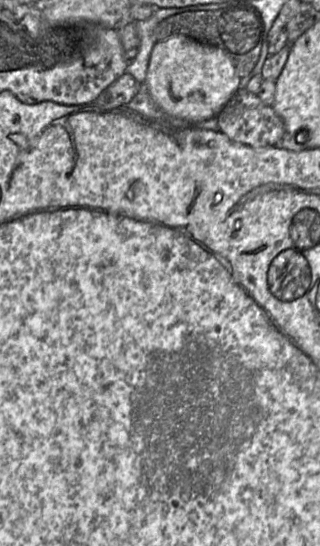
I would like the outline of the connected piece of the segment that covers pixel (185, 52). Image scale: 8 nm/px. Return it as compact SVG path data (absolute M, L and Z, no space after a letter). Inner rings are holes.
M173 36L153 47L143 84L167 113L188 121L202 121L217 117L239 82L233 63L222 49L190 37Z

